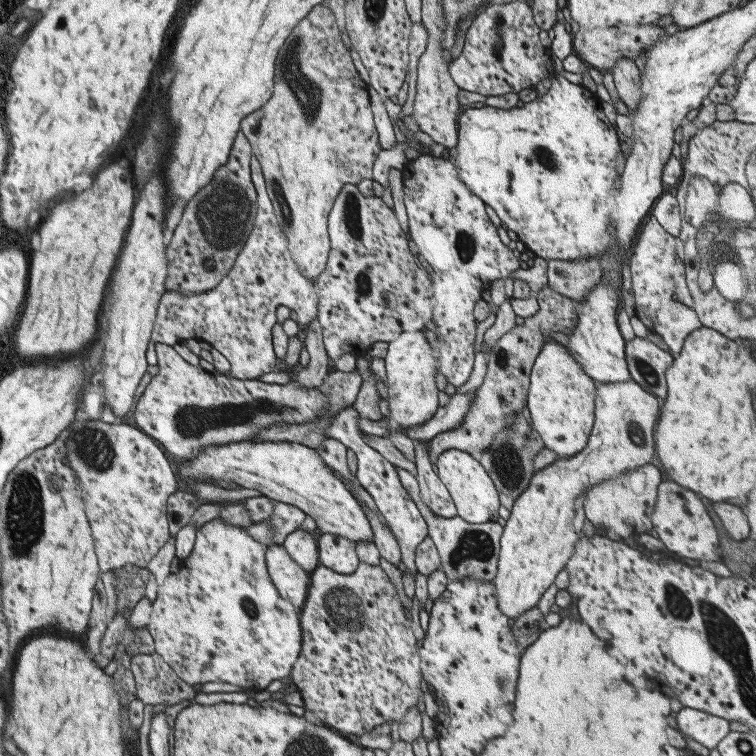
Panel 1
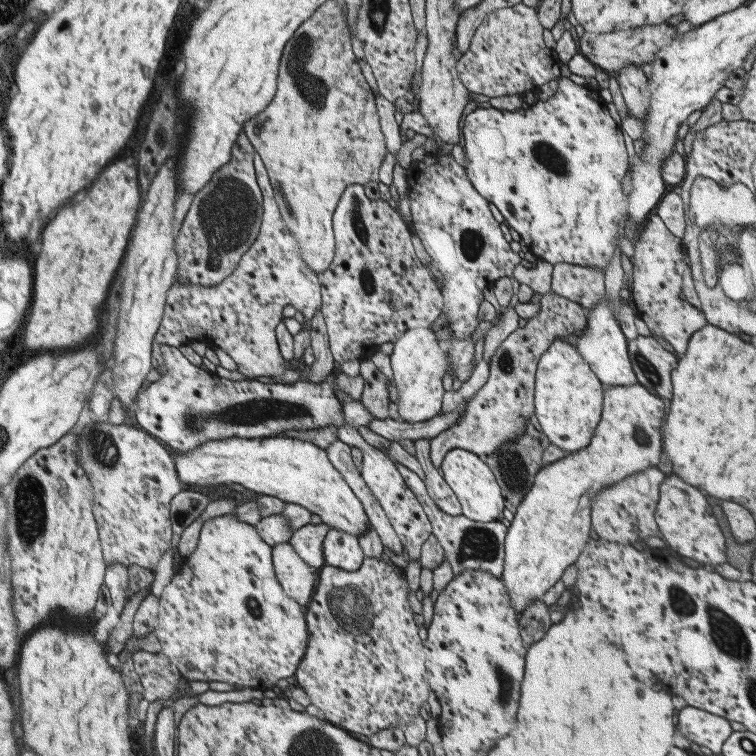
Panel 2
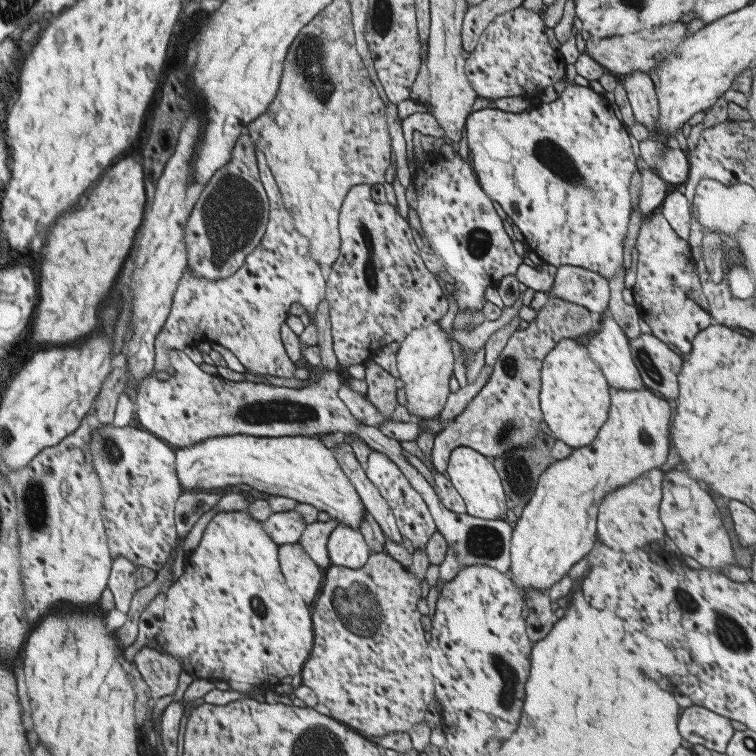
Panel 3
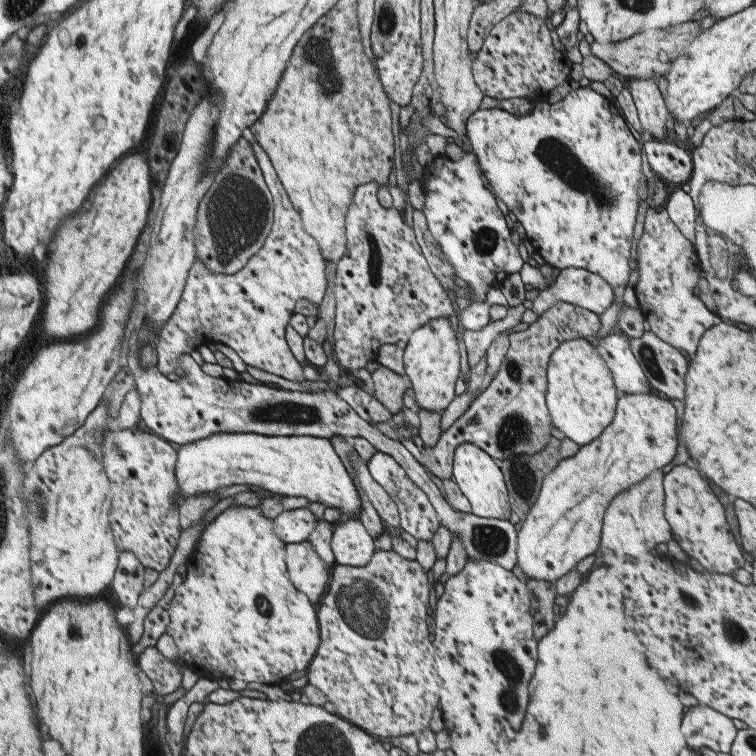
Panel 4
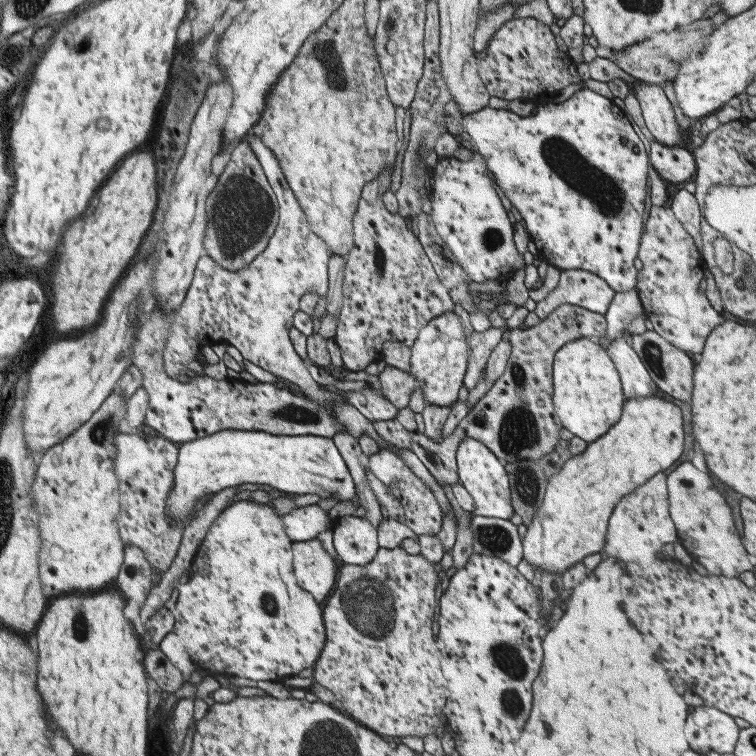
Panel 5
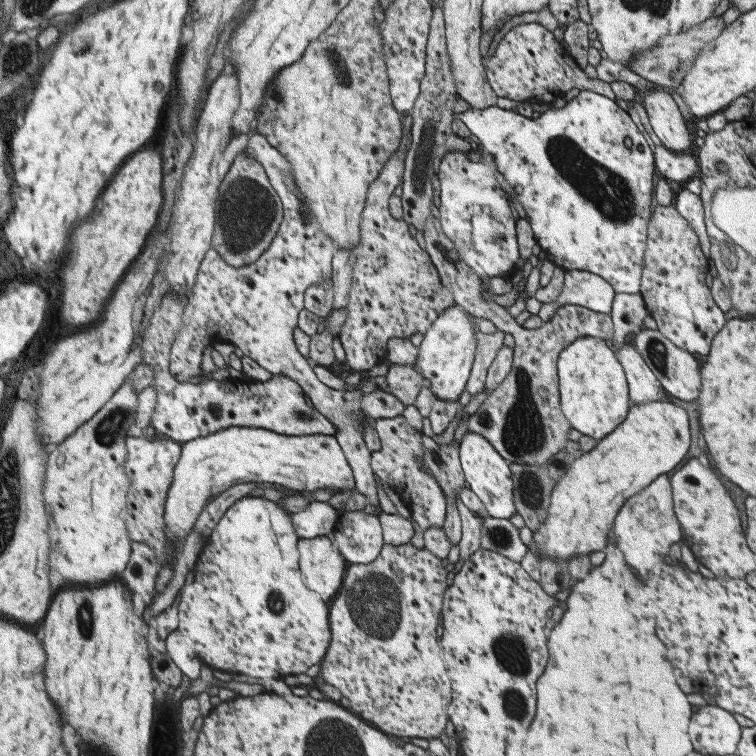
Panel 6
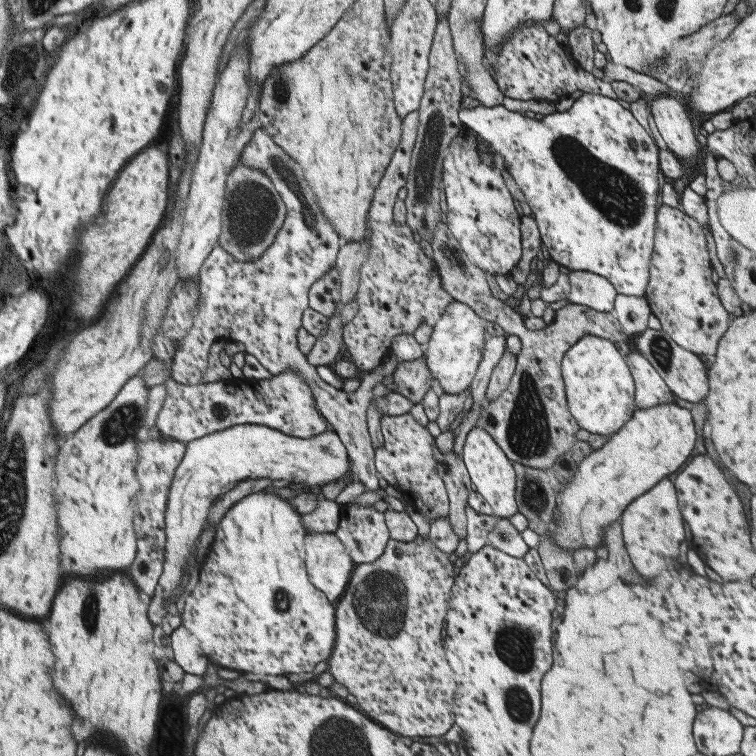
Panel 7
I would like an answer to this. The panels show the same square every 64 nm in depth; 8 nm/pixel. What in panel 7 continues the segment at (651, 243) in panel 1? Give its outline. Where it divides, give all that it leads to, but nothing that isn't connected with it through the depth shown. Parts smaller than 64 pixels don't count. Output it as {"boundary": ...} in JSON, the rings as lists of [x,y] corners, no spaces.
{"boundary":[[[659,206],[653,226],[653,248],[649,256],[649,278],[645,284],[645,300],[651,314],[659,320],[663,334],[677,346],[693,354],[715,354],[717,342],[729,326],[727,312],[715,296],[711,282],[711,266],[705,252],[705,240],[687,214],[679,208]]]}

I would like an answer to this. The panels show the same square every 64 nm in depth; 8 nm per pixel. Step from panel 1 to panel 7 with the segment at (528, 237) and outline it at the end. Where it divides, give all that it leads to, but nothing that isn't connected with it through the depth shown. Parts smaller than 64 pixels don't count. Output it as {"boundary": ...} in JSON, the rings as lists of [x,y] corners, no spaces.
{"boundary":[[[581,94],[565,112],[555,110],[553,114],[533,120],[519,112],[509,112],[503,106],[459,110],[457,118],[487,144],[489,154],[495,152],[503,158],[503,170],[525,196],[547,260],[571,272],[585,270],[599,274],[609,280],[615,294],[645,296],[657,212],[655,200],[659,200],[659,148],[649,130],[633,118],[625,104],[601,94]]]}

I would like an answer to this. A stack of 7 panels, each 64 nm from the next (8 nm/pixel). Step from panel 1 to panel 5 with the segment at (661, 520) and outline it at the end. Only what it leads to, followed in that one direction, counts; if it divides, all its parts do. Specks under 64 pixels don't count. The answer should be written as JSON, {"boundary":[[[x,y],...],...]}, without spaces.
{"boundary":[[[683,462],[671,474],[667,474],[665,486],[669,506],[667,512],[675,526],[677,540],[687,554],[707,570],[707,574],[737,578],[741,572],[753,570],[753,556],[747,554],[733,528],[731,510],[727,508],[721,494],[713,488],[711,478],[705,472],[695,470],[689,462]]]}

